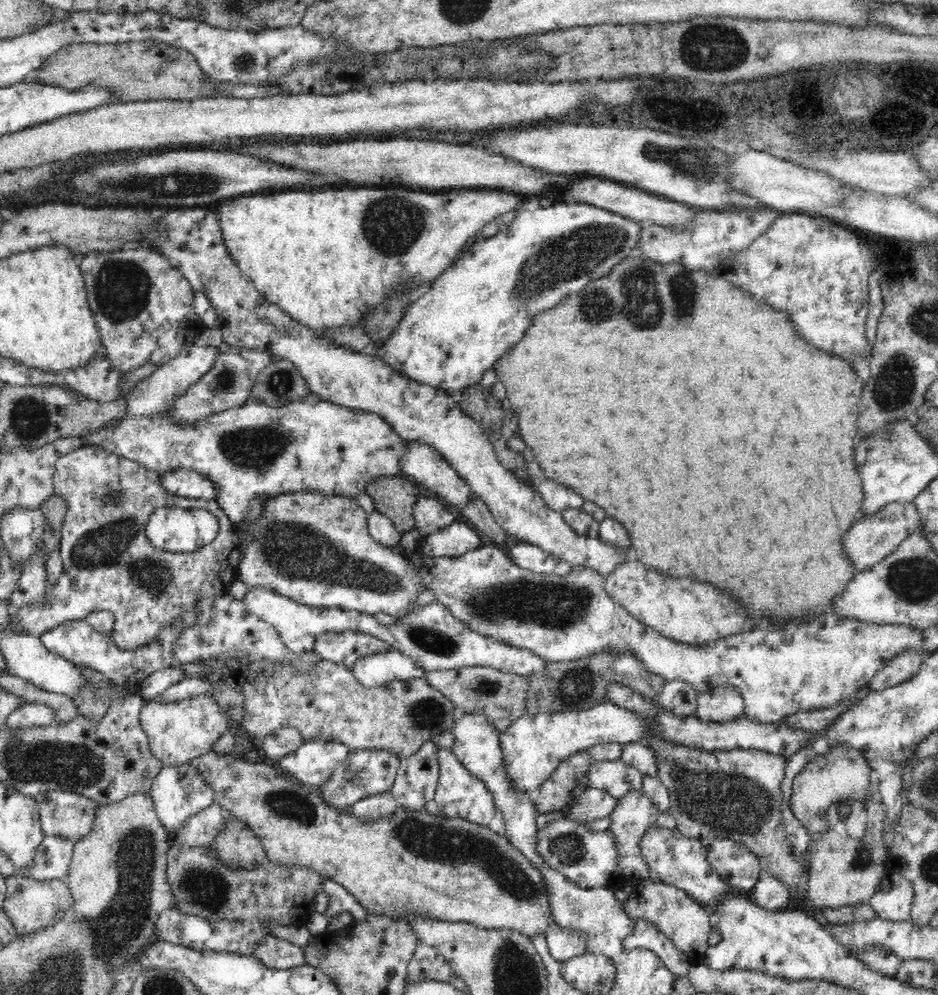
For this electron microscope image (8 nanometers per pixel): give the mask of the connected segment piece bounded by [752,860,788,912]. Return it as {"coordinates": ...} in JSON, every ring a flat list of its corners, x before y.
{"coordinates":[[762,860,761,863,764,872,761,874,759,883,753,888,754,904,769,912,780,912,788,900,788,891,782,887,782,883,778,882,778,879,768,873,768,869]]}

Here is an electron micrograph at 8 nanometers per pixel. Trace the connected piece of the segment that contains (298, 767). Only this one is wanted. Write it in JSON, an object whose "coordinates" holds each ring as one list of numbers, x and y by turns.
{"coordinates":[[304,741,298,750,282,756,277,763,303,786,320,790,328,786,336,767,345,761,349,751,341,742]]}

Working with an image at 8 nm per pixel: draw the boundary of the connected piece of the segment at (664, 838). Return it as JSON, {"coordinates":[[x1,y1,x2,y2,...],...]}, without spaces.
{"coordinates":[[652,824,639,843,651,878,670,882,689,893,710,912,722,912,726,903,736,897,734,887,722,880,720,873,708,862,706,849,700,839,688,839,679,830]]}

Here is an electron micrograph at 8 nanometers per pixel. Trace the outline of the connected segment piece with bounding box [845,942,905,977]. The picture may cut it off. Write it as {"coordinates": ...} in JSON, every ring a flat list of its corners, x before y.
{"coordinates":[[850,942,845,946,849,954,864,963,864,966,890,977,896,976,898,969,905,961,905,958,896,954,891,946,879,942,864,944,864,946,855,946]]}

